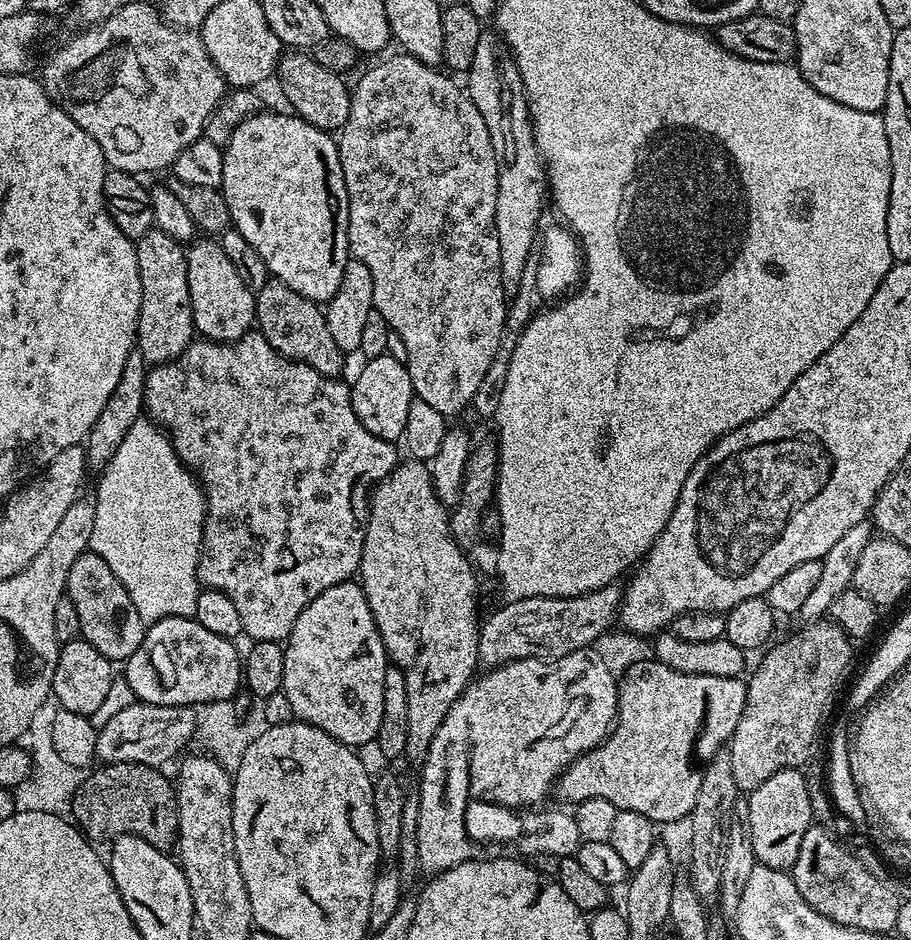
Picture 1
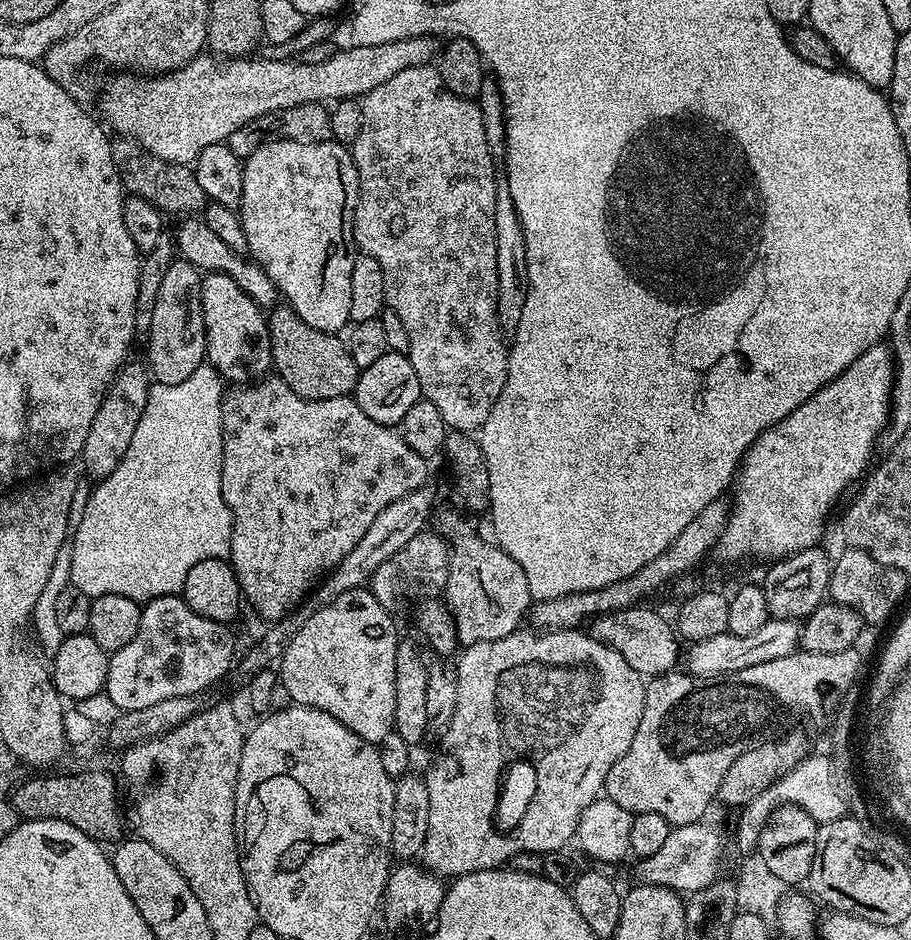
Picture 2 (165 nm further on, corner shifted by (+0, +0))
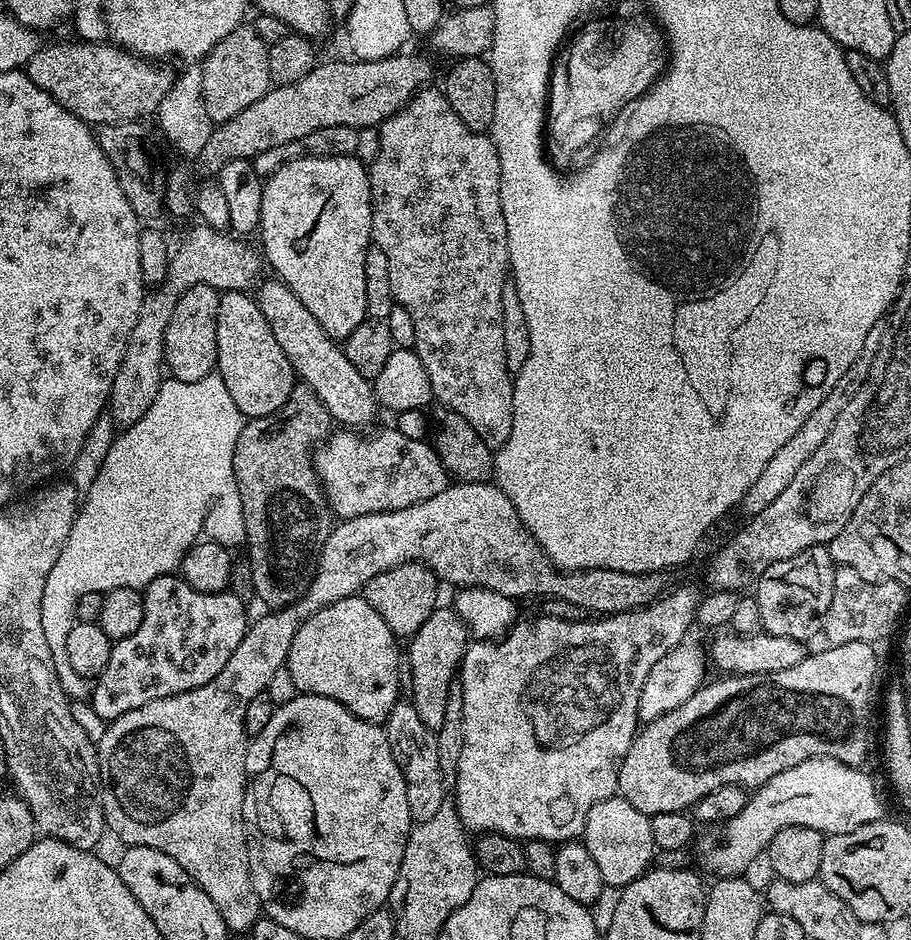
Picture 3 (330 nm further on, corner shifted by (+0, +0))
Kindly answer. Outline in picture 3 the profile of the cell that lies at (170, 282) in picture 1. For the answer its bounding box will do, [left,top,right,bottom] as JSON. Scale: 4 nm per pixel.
[164,284,220,382]

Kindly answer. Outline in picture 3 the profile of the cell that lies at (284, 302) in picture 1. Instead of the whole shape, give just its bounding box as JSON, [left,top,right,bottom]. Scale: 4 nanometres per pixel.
[234,386,334,610]

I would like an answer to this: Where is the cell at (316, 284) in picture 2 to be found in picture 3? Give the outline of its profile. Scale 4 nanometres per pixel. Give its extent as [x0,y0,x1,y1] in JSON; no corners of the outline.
[258,154,372,342]

